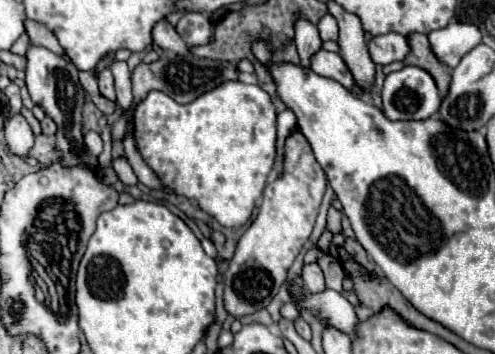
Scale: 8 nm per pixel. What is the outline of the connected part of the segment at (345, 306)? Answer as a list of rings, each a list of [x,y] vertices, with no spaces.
[[[300,284],[288,286],[288,292],[296,302],[296,306],[312,312],[322,322],[322,326],[336,328],[348,336],[356,336],[360,320],[356,316],[354,306],[340,292],[326,288],[324,292],[312,294]]]

